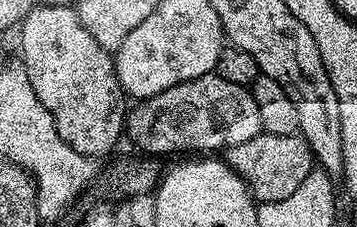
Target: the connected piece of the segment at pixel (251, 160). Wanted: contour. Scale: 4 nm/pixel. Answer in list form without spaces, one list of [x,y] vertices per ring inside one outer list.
[[[258,133],[245,143],[237,143],[237,147],[226,150],[227,166],[247,185],[247,190],[256,202],[284,201],[305,183],[307,176],[313,172],[311,148],[302,136],[273,135]]]

